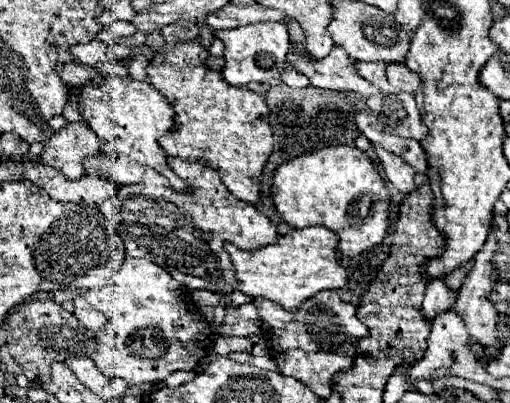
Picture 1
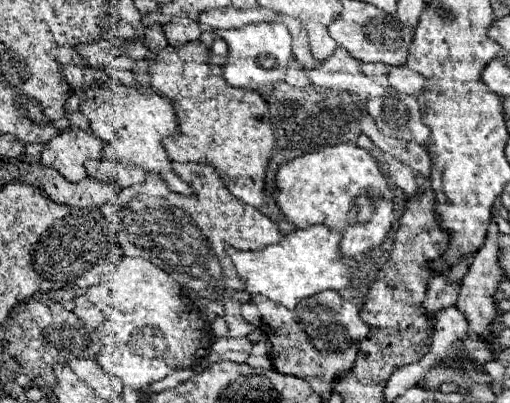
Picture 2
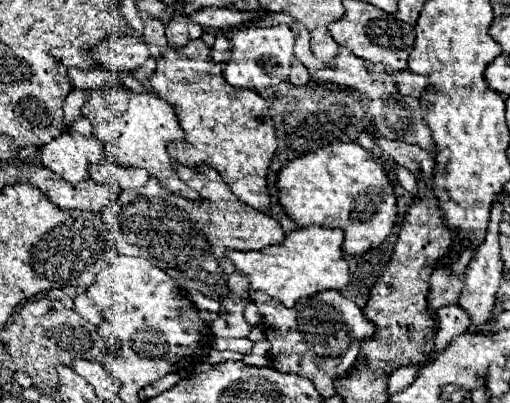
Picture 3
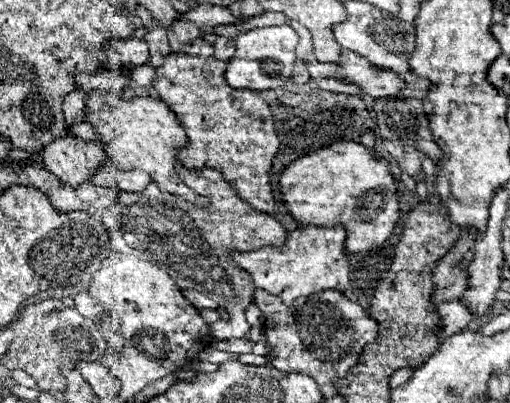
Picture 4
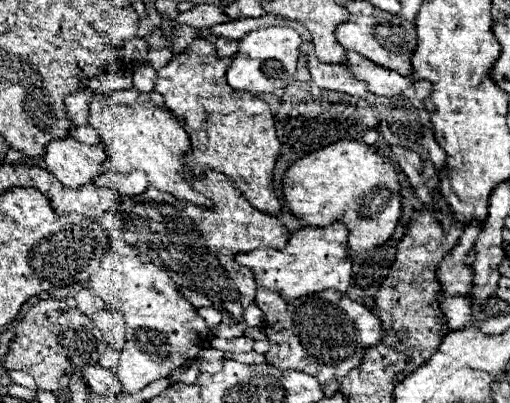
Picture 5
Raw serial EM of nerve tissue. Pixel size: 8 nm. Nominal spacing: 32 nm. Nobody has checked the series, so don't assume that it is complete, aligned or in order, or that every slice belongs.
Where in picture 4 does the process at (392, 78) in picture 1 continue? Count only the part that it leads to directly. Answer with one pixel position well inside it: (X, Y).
(417, 87)

